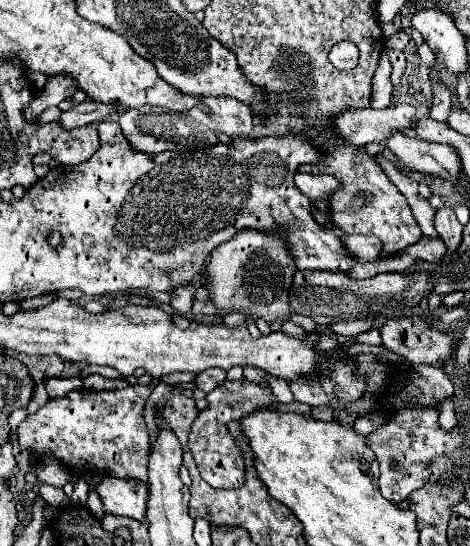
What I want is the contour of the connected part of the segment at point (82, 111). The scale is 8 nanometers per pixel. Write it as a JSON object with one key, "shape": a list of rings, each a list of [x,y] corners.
{"shape":[[[87,100],[87,102],[81,102],[81,104],[69,108],[67,112],[61,112],[57,122],[61,126],[65,126],[65,130],[73,130],[73,128],[81,128],[81,126],[91,124],[91,122],[105,120],[111,114],[115,114],[111,104],[97,104],[93,100]]]}

